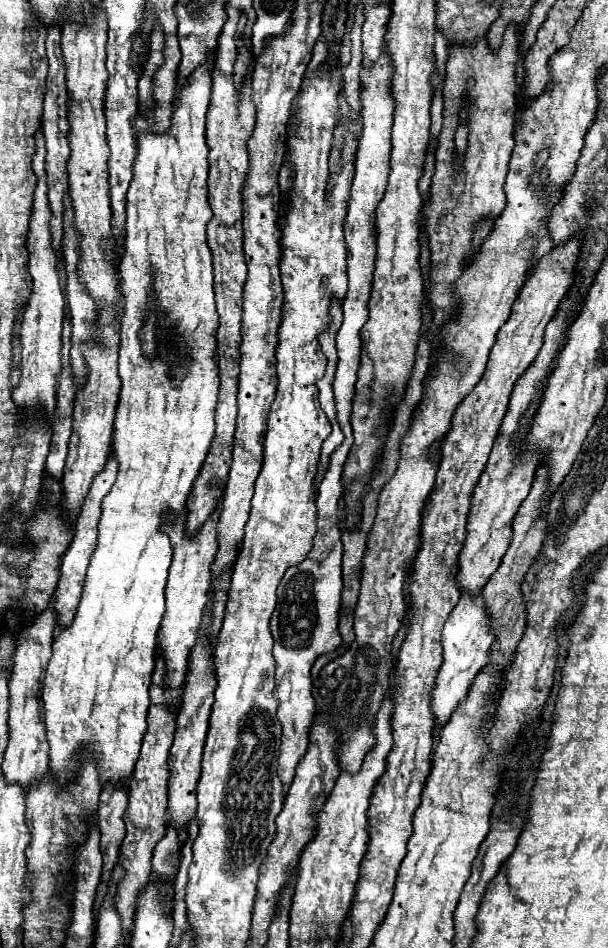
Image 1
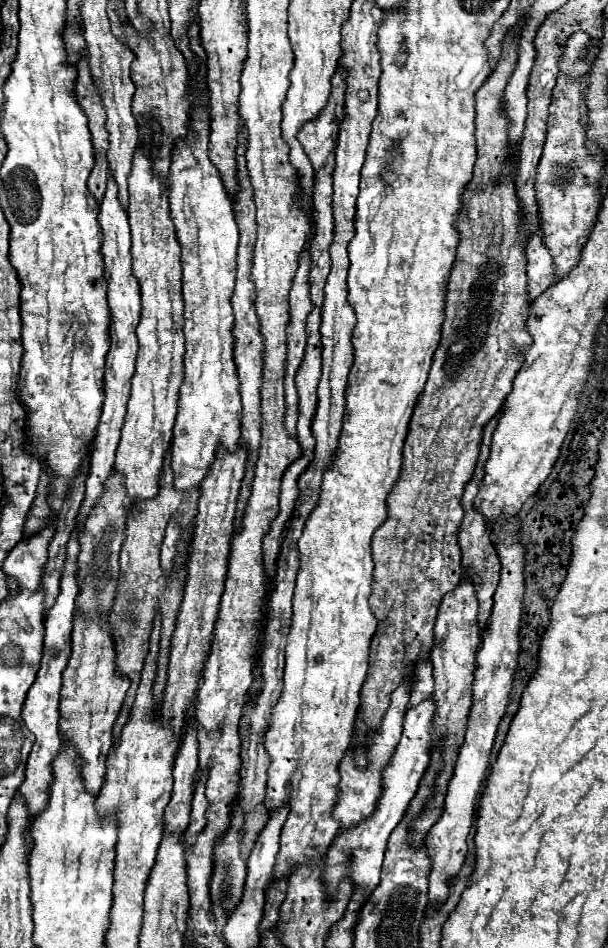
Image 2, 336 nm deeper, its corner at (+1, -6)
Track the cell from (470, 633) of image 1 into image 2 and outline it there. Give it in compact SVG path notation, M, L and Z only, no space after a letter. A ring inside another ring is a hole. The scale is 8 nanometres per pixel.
M425 699L423 703L419 703L417 707L411 707L407 711L401 741L395 747L393 757L389 759L389 763L383 769L383 779L381 779L383 791L375 805L373 815L369 819L363 819L361 825L345 831L345 835L339 835L327 851L325 879L329 879L329 887L337 887L337 883L341 883L341 879L345 879L345 875L349 875L349 879L353 879L355 891L363 891L365 897L369 897L373 893L373 889L377 887L379 877L381 877L383 853L387 849L387 839L389 839L391 831L397 827L397 823L401 821L401 815L405 815L405 807L409 807L409 799L413 799L413 795L417 793L421 775L425 775L425 771L429 767L429 741L431 741L431 729L433 729L431 727L433 715L435 715L435 703L431 699ZM349 855L353 855L353 863L345 863L345 859L349 859Z

